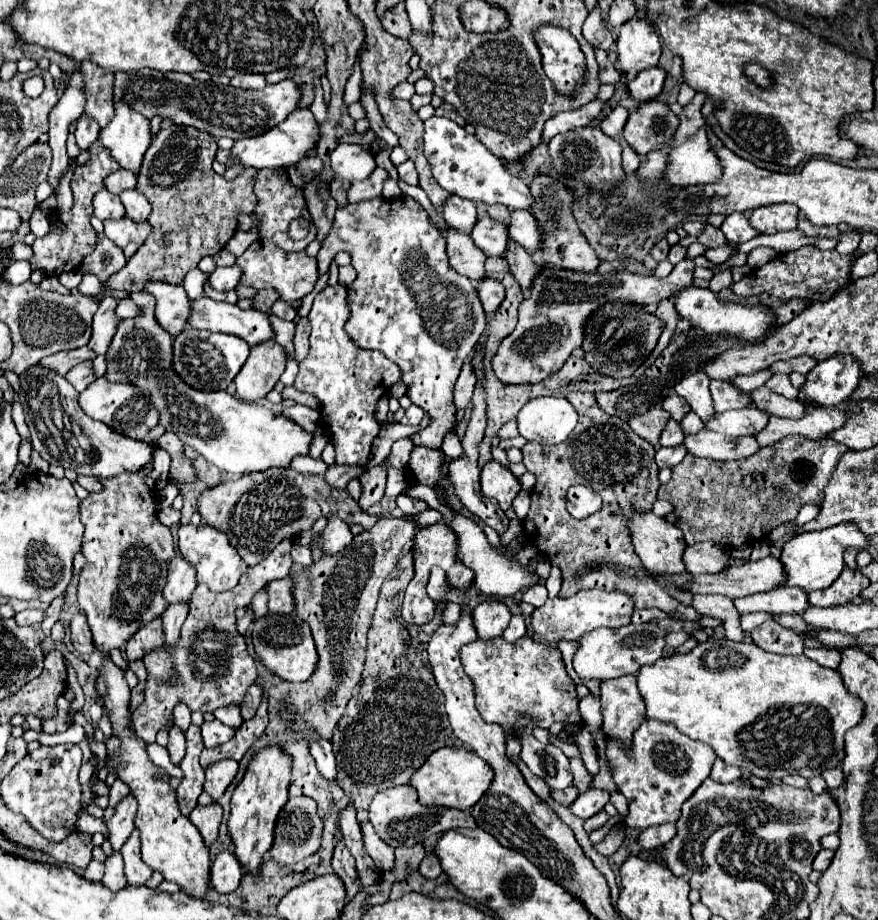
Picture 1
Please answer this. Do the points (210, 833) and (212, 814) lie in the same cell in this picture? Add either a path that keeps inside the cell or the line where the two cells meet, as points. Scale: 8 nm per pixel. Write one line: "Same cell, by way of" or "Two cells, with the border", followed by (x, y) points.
Same cell, by way of (212, 824)

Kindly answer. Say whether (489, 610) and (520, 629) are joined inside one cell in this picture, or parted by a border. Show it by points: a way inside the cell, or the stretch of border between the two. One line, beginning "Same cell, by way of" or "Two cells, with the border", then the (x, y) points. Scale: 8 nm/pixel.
Two cells, with the border (501, 637), (504, 634), (504, 631), (508, 628), (509, 622), (512, 620), (513, 617), (513, 613)

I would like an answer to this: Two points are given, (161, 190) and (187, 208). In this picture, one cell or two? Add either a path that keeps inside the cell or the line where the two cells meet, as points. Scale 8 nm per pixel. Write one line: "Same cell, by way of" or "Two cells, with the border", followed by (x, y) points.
Same cell, by way of (189, 200)

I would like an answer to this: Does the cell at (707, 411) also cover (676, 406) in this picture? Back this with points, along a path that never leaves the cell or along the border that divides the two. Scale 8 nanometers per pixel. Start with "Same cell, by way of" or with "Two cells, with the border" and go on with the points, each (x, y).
Two cells, with the border (671, 393), (683, 397), (690, 404), (691, 410)

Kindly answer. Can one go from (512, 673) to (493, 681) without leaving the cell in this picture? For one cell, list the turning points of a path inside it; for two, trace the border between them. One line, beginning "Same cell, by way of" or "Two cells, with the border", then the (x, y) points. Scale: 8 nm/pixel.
Same cell, by way of (502, 677)

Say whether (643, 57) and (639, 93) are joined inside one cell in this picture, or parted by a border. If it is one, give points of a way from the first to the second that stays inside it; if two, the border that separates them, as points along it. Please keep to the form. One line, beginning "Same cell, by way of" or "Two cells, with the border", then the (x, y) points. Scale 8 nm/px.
Two cells, with the border (634, 74), (640, 71), (645, 71), (650, 67), (659, 66)

